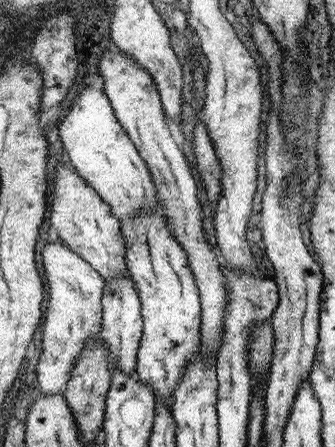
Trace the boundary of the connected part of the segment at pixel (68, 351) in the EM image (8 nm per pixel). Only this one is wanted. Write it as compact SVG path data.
M52 239L52 243L47 243L45 248L43 249L43 264L45 265L45 272L47 273L48 280L48 309L47 309L47 320L45 320L45 325L43 326L43 352L38 358L37 363L37 379L40 384L40 390L44 394L61 394L66 391L68 387L68 383L72 378L72 370L76 366L76 362L80 356L82 356L82 352L84 348L86 348L86 344L92 340L92 338L96 338L100 336L102 331L102 319L103 319L103 298L104 298L104 288L107 287L107 280L95 269L89 261L83 260L83 257L79 256L78 253L73 252L69 247L65 247L65 245L61 245L61 243L54 243L54 239Z

